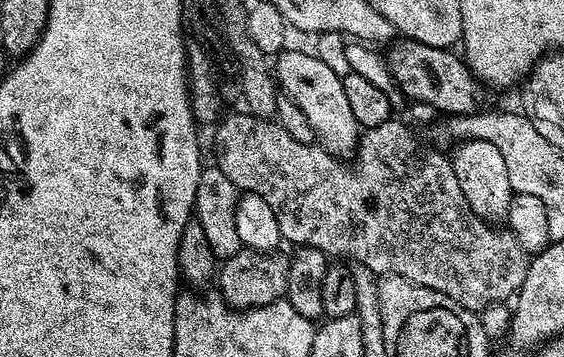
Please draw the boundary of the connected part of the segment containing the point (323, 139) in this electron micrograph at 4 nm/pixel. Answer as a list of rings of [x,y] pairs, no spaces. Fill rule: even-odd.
[[[284,49],[275,63],[274,75],[283,94],[295,101],[302,113],[306,113],[306,121],[310,121],[310,129],[314,129],[324,150],[336,157],[346,156],[348,150],[349,154],[359,144],[362,128],[348,104],[343,78],[336,75],[334,69],[322,65],[322,61],[314,53],[308,52],[307,55],[304,51]]]

